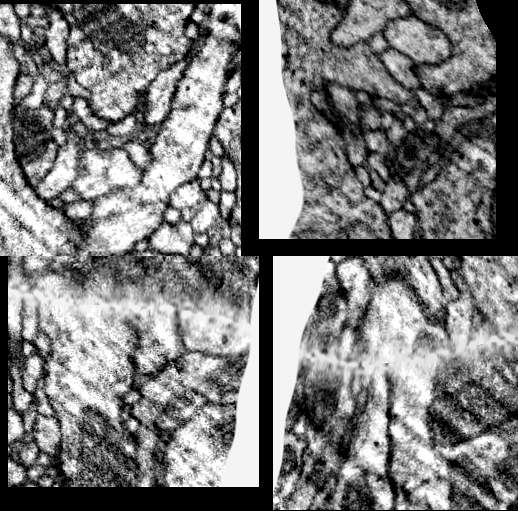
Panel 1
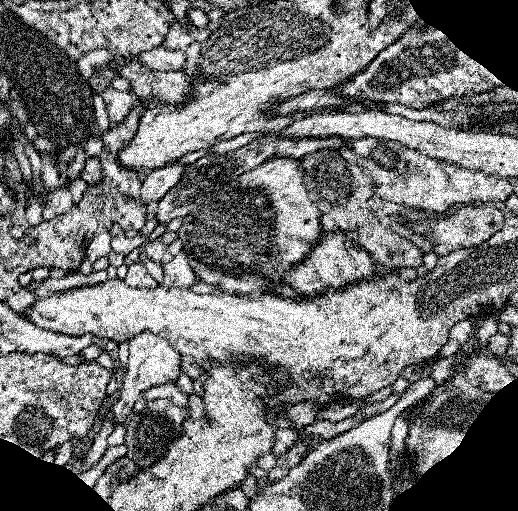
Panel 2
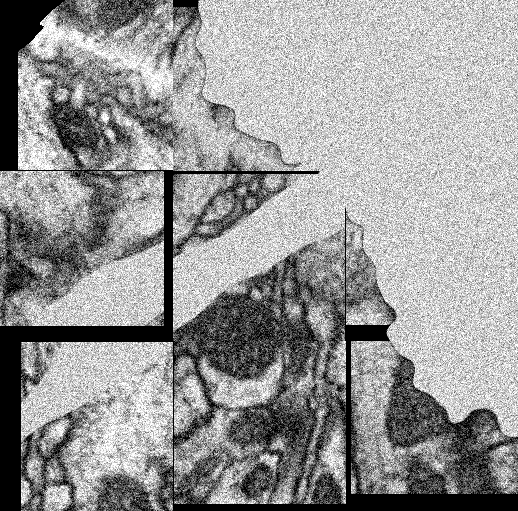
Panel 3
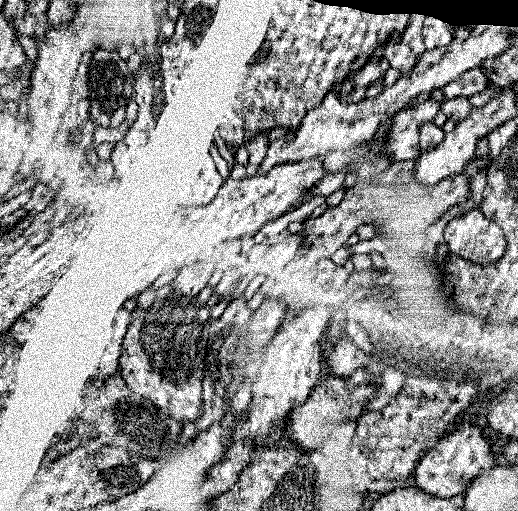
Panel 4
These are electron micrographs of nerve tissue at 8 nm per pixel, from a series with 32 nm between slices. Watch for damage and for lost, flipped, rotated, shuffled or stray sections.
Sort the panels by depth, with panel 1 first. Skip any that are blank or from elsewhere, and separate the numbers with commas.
1, 3, 2, 4

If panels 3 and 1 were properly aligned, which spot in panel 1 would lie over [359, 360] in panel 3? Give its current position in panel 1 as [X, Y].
[378, 342]

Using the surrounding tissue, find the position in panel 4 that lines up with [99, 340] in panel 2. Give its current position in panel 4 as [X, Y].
[254, 174]

